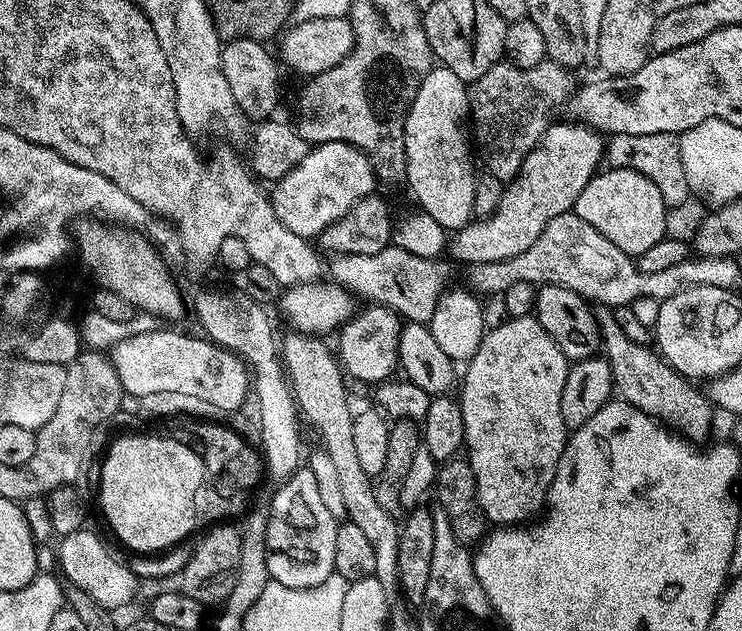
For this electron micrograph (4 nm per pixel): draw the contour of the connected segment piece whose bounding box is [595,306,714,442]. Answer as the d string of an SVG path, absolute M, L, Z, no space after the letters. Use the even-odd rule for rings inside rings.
M603 306L595 309L600 327L600 343L603 355L612 368L612 382L619 399L625 404L655 416L661 424L684 437L689 442L704 442L712 432L714 405L703 391L687 376L674 370L655 347L633 342L622 326L618 326L615 311Z

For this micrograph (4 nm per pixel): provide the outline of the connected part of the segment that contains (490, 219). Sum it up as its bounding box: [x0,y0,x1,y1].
[450,122,606,266]

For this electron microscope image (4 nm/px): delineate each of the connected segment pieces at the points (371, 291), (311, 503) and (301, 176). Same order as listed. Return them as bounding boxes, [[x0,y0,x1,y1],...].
[[326,246,446,324],[267,466,339,589],[270,142,378,238]]

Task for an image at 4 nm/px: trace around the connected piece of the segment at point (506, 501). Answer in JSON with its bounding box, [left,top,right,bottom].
[458,315,570,526]

